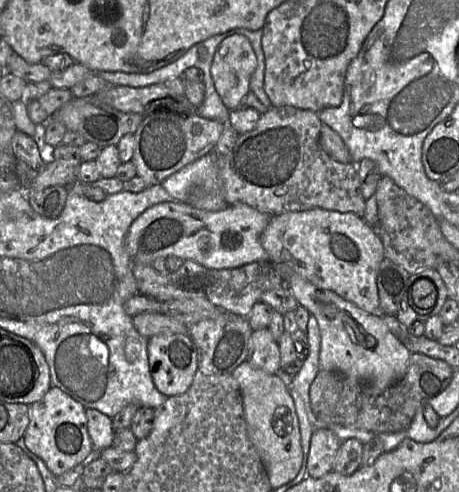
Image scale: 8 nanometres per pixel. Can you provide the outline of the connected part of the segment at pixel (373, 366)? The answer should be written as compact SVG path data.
M285 264L274 265L299 305L317 320L320 331L319 370L339 372L364 381L372 393L382 393L405 376L411 352L378 316L357 308L330 290L318 288Z

